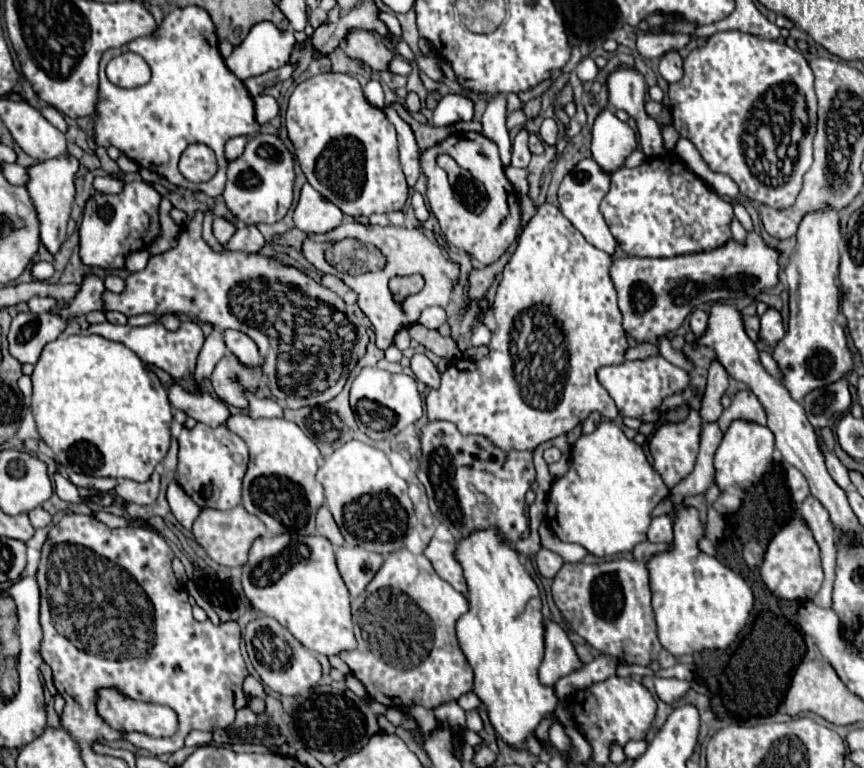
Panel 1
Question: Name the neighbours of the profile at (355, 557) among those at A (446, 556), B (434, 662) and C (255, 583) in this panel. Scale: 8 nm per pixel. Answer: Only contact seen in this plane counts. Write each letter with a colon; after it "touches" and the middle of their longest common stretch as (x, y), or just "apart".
A: apart
B: touches (370, 581)
C: touches (340, 573)

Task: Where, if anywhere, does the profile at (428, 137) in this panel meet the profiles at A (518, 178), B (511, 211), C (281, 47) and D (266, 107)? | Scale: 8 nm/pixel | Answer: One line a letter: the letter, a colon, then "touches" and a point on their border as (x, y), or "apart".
A: apart
B: touches (438, 143)
C: apart
D: apart

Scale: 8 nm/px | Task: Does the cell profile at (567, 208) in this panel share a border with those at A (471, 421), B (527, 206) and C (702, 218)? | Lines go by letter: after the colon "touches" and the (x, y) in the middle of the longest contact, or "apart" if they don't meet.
A: touches (580, 231)
B: apart
C: touches (602, 213)

